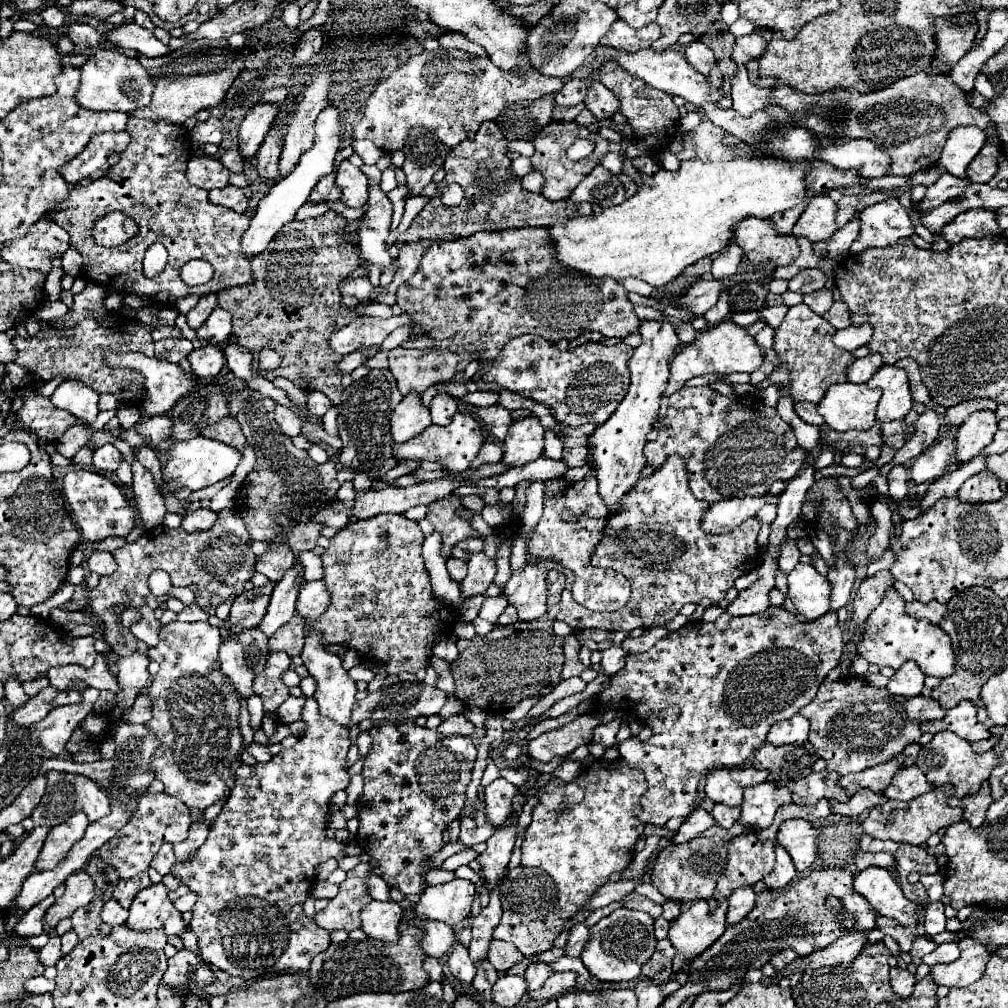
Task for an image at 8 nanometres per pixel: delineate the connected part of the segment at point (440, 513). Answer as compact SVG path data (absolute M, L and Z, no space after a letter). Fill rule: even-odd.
M447 496L439 504L431 504L429 512L427 512L429 522L443 536L443 558L451 556L451 548L457 542L461 542L461 540L465 540L469 536L479 536L471 528L469 522L465 522L465 520L461 520L461 518L455 516L455 510L459 506L461 506L461 502L459 502L457 496Z

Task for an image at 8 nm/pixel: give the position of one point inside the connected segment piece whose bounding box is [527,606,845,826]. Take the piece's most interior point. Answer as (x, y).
(710, 692)

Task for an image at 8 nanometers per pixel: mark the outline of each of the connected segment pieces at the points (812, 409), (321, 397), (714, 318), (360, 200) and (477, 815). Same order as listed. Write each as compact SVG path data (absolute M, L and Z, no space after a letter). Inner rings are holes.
M795 402L795 412L799 414L799 418L803 418L807 424L817 424L817 426L823 426L823 418L819 416L817 412L817 406L811 404L811 402Z
M311 392L311 394L309 394L309 400L307 400L307 408L309 408L309 412L311 412L313 416L323 418L325 412L331 408L331 402L329 402L329 398L327 398L325 394L321 394L321 392Z
M723 294L723 296L719 298L719 302L717 302L711 310L707 310L707 312L703 314L703 318L707 320L709 326L715 326L715 324L723 322L727 314L729 314L729 310L727 310L727 294Z
M349 160L339 164L335 182L341 188L341 202L345 206L361 208L367 202L367 176Z
M475 802L475 810L471 816L461 820L461 834L459 834L459 842L465 848L473 848L475 844L485 842L491 834L493 834L493 826L487 822L485 818L485 810L483 810L483 802Z

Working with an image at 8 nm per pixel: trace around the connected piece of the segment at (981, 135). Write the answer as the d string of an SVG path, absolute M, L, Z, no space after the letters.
M961 126L955 128L947 142L945 148L941 152L941 166L953 174L955 178L967 178L967 166L971 164L971 160L977 156L977 152L981 150L981 146L985 144L987 136L983 130L977 130L975 126Z

